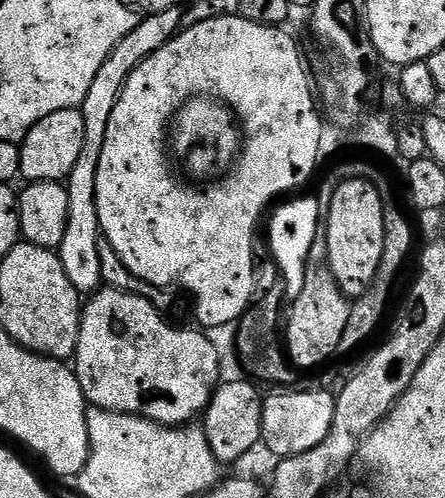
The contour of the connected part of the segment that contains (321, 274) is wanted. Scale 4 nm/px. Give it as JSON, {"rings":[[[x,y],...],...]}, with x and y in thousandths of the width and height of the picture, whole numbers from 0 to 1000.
{"rings":[[[726,468],[710,472],[697,494],[692,524],[685,532],[685,572],[679,576],[679,588],[652,608],[652,618],[656,627],[649,633],[645,627],[643,633],[643,711],[658,739],[724,735],[737,719],[755,713],[760,693],[769,685],[769,669],[778,669],[778,645],[787,645],[791,627],[791,608],[782,594],[766,588],[751,564],[751,548],[737,530],[737,494]]]}

